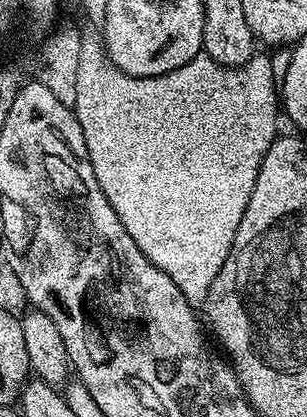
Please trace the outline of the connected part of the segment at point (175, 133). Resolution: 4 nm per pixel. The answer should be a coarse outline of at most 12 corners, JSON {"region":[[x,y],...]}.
{"region":[[269,57],[119,71],[71,108],[107,203],[204,306],[279,136]]}

